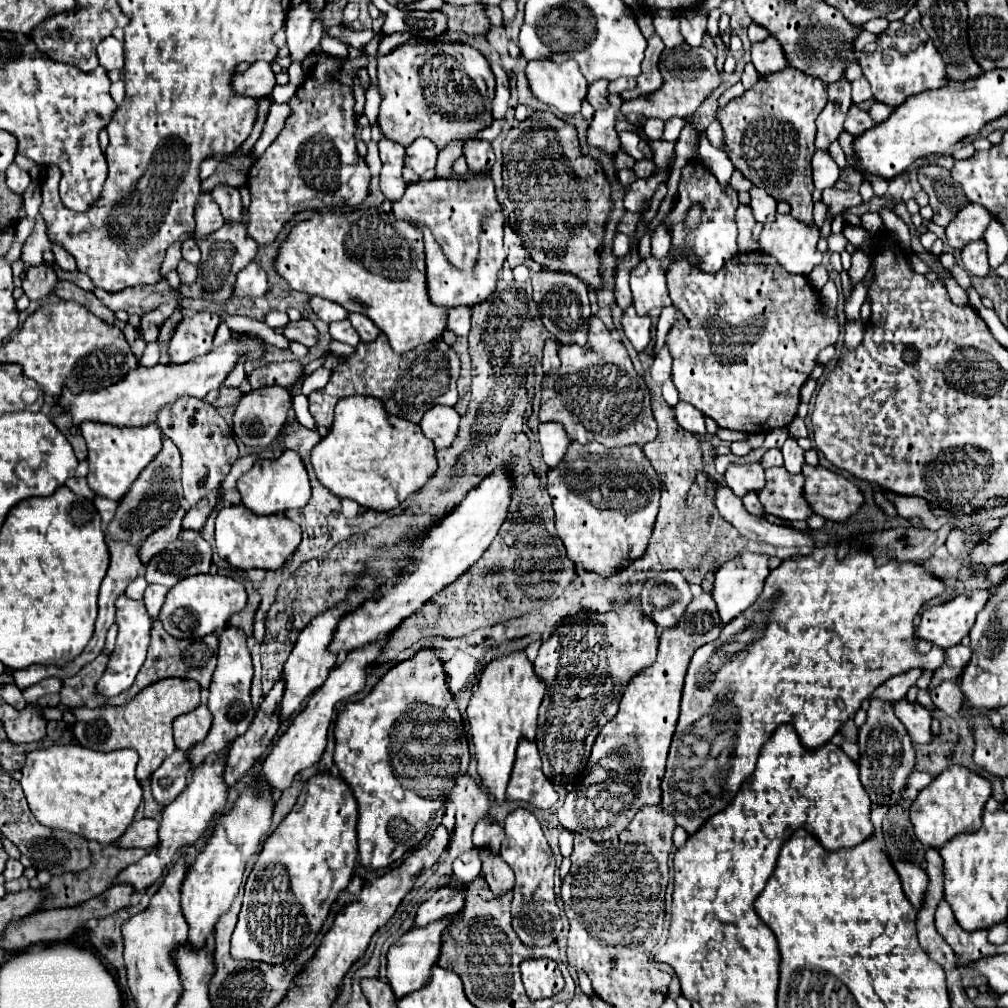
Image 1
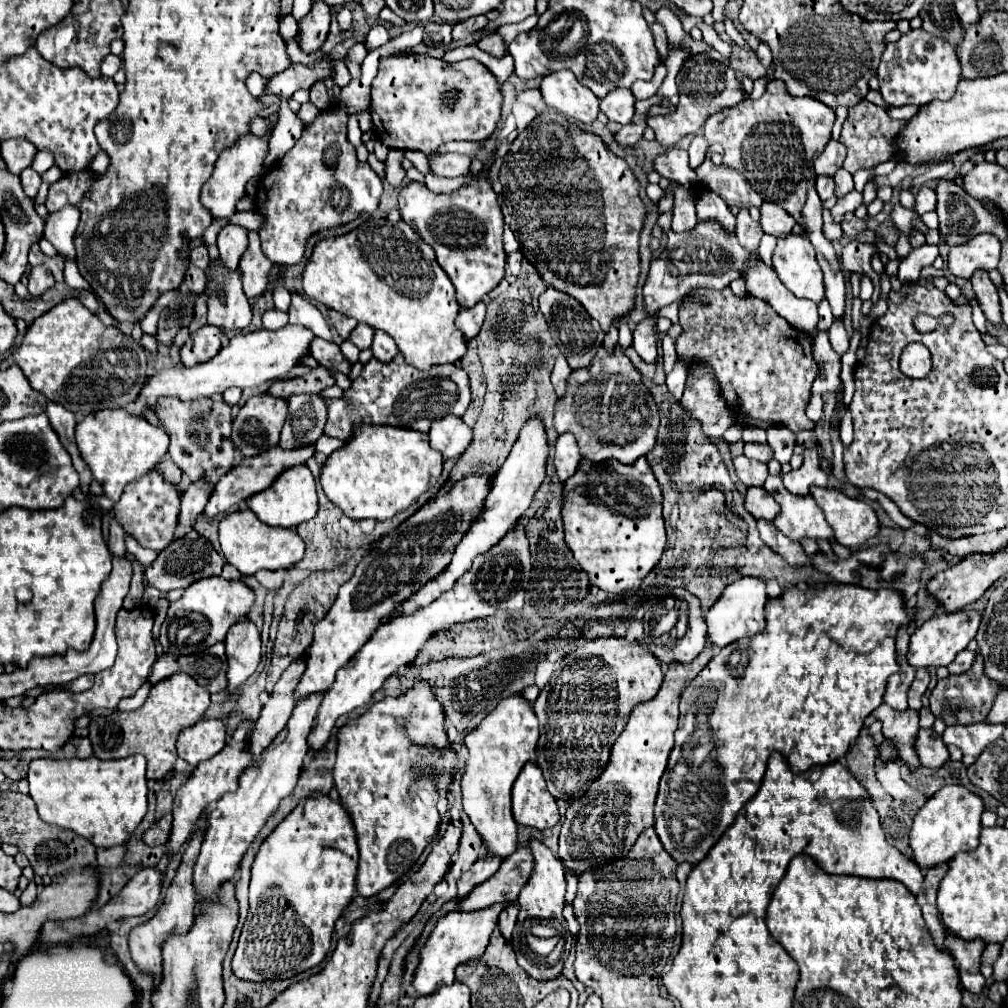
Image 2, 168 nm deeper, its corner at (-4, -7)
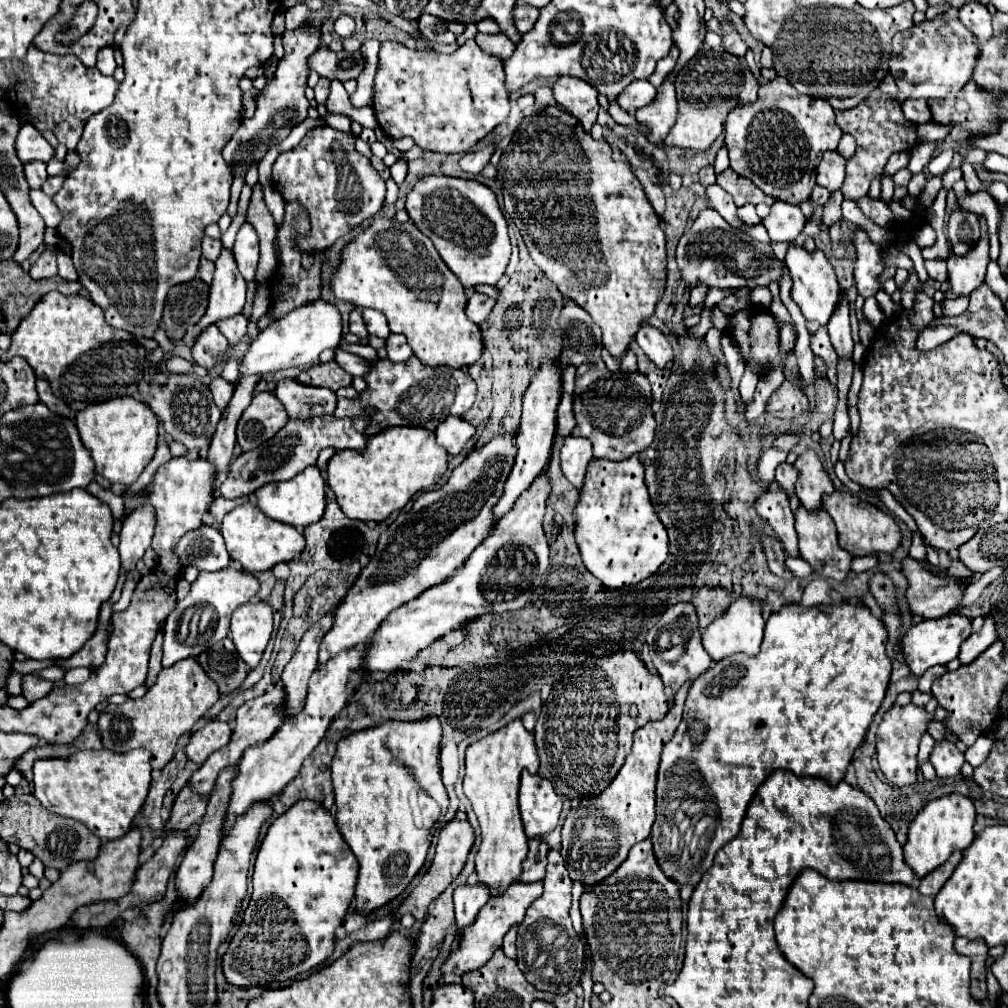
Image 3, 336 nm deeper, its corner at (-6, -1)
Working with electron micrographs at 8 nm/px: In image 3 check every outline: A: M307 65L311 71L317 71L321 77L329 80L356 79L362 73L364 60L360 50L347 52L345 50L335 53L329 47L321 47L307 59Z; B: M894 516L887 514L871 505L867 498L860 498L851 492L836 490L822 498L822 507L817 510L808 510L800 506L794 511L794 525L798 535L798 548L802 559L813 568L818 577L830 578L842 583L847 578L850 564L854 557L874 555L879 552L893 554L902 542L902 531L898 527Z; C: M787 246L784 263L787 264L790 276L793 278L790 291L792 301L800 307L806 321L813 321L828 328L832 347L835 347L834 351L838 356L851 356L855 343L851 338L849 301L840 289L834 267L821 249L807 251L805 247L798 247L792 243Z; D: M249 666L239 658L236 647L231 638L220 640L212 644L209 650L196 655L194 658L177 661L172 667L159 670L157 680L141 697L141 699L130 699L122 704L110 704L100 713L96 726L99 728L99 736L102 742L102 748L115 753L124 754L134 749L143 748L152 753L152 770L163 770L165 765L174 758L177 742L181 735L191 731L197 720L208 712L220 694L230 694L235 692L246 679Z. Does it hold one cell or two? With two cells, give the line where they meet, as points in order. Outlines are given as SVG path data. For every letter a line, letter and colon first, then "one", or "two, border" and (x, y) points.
A: one
B: two, border (822, 506), (835, 525), (838, 544), (854, 556)
C: two, border (841, 291), (834, 308), (826, 325)
D: two, border (194, 657), (195, 662), (215, 684), (220, 693)

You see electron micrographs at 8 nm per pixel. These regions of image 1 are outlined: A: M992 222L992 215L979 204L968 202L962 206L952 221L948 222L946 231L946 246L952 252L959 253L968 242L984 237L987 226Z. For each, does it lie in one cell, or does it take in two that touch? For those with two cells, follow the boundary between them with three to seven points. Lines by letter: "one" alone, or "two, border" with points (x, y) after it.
A: one

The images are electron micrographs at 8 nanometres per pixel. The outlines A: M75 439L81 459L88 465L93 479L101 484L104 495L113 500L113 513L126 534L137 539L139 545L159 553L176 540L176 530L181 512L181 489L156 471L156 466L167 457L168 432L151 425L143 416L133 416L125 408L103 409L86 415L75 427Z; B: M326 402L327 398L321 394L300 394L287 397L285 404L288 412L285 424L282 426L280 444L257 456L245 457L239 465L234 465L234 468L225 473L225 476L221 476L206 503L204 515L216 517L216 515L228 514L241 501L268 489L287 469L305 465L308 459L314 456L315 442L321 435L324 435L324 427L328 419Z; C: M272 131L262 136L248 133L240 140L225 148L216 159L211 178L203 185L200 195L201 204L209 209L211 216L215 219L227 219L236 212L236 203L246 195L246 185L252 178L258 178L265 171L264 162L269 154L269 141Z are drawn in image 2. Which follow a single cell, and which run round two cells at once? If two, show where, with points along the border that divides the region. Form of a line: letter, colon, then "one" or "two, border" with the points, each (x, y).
A: two, border (155, 468), (135, 480), (131, 480), (124, 487), (115, 502)
B: two, border (313, 444), (304, 444), (292, 448), (283, 448), (279, 445)
C: one

